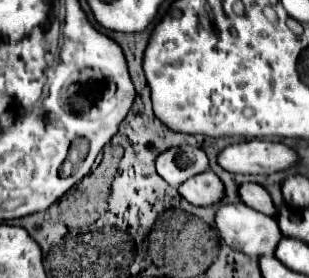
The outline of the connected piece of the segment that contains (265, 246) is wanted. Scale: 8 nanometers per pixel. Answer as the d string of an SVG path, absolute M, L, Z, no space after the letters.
M239 202L239 204L221 204L219 210L217 210L217 216L215 216L215 224L217 224L217 228L221 232L221 238L225 240L227 246L231 246L233 250L243 252L247 256L255 256L255 258L273 256L275 246L283 238L275 218L259 214L257 210L247 208L243 202Z

